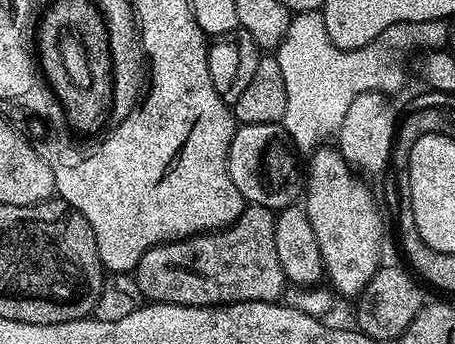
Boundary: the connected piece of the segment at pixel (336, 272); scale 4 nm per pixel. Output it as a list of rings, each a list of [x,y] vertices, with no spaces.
[[[317,148],[311,154],[312,162],[309,165],[307,162],[306,192],[303,194],[302,204],[310,219],[310,227],[314,227],[314,236],[318,239],[318,247],[322,251],[324,272],[327,280],[332,280],[331,288],[344,297],[356,299],[366,287],[366,283],[370,283],[377,269],[381,268],[380,244],[384,241],[384,221],[380,218],[380,209],[376,206],[371,191],[364,186],[362,178],[356,177],[357,170],[349,164],[338,148],[324,148]]]

